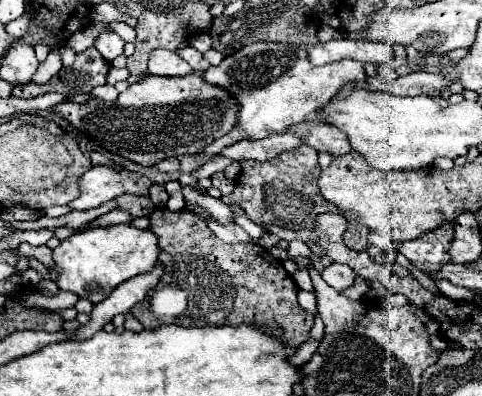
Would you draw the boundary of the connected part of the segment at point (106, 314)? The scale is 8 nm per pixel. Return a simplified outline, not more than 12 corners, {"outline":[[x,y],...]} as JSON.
{"outline":[[162,265],[118,285],[94,305],[90,323],[72,333],[88,339],[114,315],[144,301],[162,277]]}

